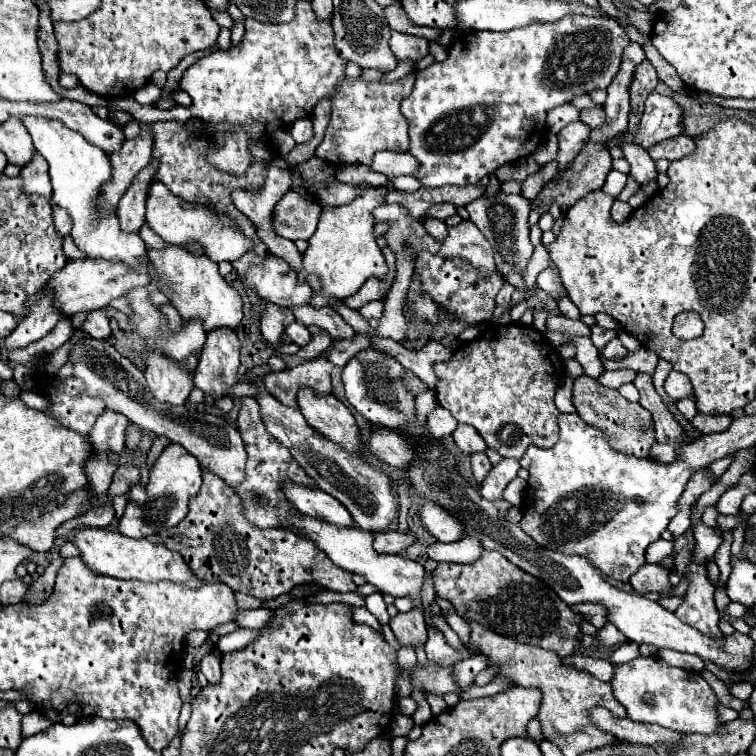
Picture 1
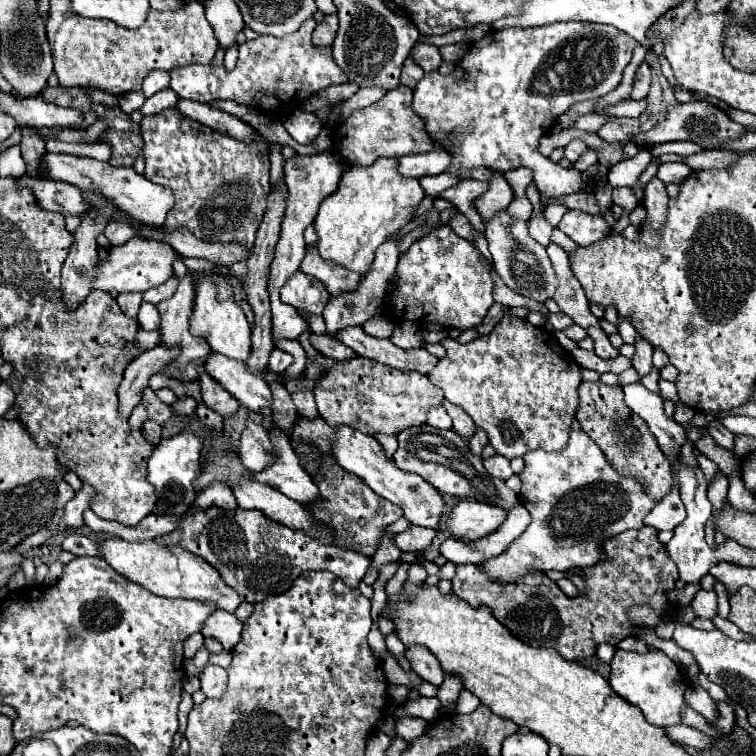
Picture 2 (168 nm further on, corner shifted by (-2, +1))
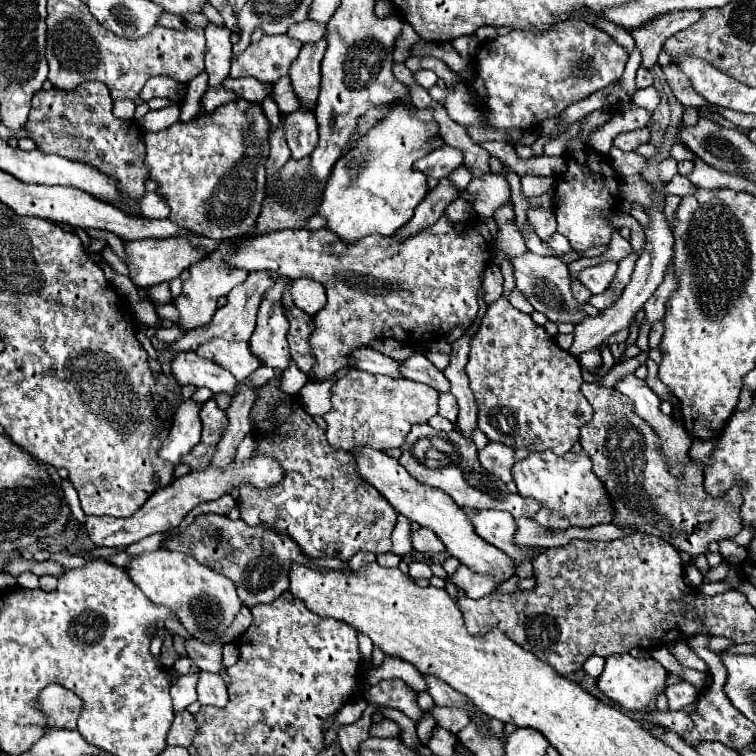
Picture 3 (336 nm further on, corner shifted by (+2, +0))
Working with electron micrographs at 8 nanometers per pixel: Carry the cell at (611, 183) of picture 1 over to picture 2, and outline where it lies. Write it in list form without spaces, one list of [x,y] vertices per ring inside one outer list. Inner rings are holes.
[[[642,150],[638,152],[634,158],[628,158],[628,160],[622,160],[618,164],[614,164],[608,172],[608,184],[610,186],[630,186],[630,188],[636,188],[638,186],[638,178],[640,174],[646,170],[646,166],[650,164],[652,156],[648,150]]]

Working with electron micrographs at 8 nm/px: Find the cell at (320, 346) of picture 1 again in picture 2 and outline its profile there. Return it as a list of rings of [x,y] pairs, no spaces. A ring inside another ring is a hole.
[[[388,238],[378,250],[376,250],[376,258],[374,258],[374,264],[370,268],[370,272],[362,278],[360,282],[360,288],[356,292],[346,292],[342,296],[336,296],[336,298],[330,298],[328,306],[324,308],[324,322],[326,322],[326,332],[328,334],[334,334],[342,328],[348,328],[348,326],[362,326],[366,320],[378,316],[382,312],[382,298],[384,298],[384,292],[386,292],[386,284],[388,280],[394,276],[396,272],[396,262],[400,258],[400,238]]]

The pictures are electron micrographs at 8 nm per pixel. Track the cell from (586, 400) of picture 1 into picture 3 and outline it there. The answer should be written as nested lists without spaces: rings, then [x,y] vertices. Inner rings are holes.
[[[582,383],[582,395],[588,399],[588,403],[594,409],[594,417],[588,425],[582,425],[580,429],[580,443],[582,449],[592,459],[594,473],[604,481],[608,493],[614,499],[616,507],[616,525],[634,525],[636,531],[644,531],[650,535],[658,535],[670,545],[674,545],[680,551],[686,551],[688,555],[696,557],[700,553],[708,551],[710,541],[722,541],[732,539],[742,531],[742,495],[738,487],[732,487],[722,497],[712,497],[704,491],[704,477],[702,469],[690,461],[690,469],[686,469],[686,481],[674,481],[670,473],[666,473],[666,465],[662,465],[662,457],[658,457],[658,439],[654,437],[654,431],[642,421],[626,395],[616,391],[614,387],[602,387],[598,383]]]

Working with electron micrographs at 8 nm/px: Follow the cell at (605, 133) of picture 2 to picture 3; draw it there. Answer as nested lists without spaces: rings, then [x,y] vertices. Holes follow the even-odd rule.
[[[644,127],[644,129],[634,129],[634,131],[626,131],[626,133],[620,133],[620,135],[614,139],[614,147],[622,149],[622,151],[634,151],[638,145],[648,143],[648,137],[650,137],[648,127]]]

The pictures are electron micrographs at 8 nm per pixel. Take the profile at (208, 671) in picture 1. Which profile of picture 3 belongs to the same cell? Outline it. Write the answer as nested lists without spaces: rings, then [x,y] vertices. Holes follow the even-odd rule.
[[[202,671],[200,673],[198,701],[202,705],[216,705],[216,707],[224,707],[226,705],[226,701],[228,701],[226,683],[218,673],[210,673],[210,671]]]

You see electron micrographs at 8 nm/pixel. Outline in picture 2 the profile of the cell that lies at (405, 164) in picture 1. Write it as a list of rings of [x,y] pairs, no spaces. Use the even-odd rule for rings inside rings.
[[[434,148],[426,154],[412,154],[400,158],[400,174],[408,178],[422,178],[430,174],[442,174],[450,166],[450,154],[442,152],[442,148]]]

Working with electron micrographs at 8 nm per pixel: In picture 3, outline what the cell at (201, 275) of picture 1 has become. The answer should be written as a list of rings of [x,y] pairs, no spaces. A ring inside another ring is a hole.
[[[214,337],[206,343],[202,343],[196,353],[206,359],[214,359],[230,369],[238,381],[250,377],[260,367],[260,361],[256,355],[252,355],[250,345],[246,341],[228,341],[222,337]]]

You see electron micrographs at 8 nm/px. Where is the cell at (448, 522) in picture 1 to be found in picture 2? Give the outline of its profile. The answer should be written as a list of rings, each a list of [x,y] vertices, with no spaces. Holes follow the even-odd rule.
[[[462,500],[450,514],[448,514],[448,528],[452,536],[480,540],[490,532],[498,530],[498,524],[506,518],[506,510],[498,506],[490,506],[478,500]]]

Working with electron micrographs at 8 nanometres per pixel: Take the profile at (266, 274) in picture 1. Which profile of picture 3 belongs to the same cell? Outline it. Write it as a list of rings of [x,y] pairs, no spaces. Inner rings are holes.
[[[294,279],[290,293],[294,305],[308,315],[316,315],[326,305],[324,287],[312,279]]]

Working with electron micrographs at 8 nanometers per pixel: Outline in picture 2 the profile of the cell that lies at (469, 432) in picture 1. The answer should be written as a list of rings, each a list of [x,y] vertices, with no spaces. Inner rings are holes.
[[[444,400],[442,406],[444,406],[444,410],[448,412],[448,416],[452,416],[454,430],[456,430],[460,436],[470,438],[472,432],[474,432],[474,420],[472,420],[472,418],[470,418],[462,408],[460,408],[460,406],[456,406],[456,404],[448,402],[448,400]]]

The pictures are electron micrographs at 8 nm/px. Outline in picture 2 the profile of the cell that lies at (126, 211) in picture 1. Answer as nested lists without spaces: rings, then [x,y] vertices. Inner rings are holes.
[[[110,222],[104,228],[104,236],[112,246],[120,246],[136,236],[136,230],[130,226],[130,222]]]

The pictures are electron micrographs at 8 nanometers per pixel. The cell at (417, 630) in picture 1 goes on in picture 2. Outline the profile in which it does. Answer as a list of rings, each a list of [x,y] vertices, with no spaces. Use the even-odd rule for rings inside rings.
[[[414,646],[414,648],[408,648],[406,650],[406,658],[412,666],[412,670],[424,678],[426,682],[434,684],[440,688],[442,680],[444,680],[444,672],[436,660],[436,656],[428,650],[428,648],[422,648],[422,646]]]

